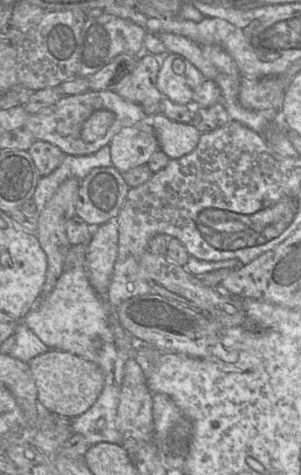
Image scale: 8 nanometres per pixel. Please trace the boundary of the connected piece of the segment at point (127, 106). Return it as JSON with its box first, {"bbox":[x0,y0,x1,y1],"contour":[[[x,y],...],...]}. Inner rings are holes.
{"bbox":[25,91,149,155],"contour":[[[87,91],[82,94],[62,96],[56,103],[46,107],[36,114],[31,114],[27,120],[25,130],[29,131],[35,140],[49,142],[60,148],[66,155],[90,155],[96,153],[100,148],[108,145],[113,136],[122,128],[131,127],[136,123],[149,120],[140,105],[122,98],[117,92]],[[98,110],[109,110],[115,114],[114,121],[106,134],[94,142],[87,143],[81,137],[84,122]]]}

